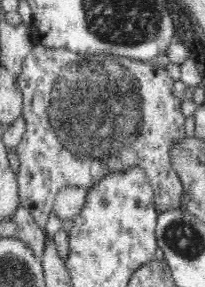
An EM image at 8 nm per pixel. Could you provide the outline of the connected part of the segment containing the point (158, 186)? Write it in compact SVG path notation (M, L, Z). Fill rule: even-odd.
M33 45L28 51L27 57L23 61L22 71L18 76L16 84L19 86L23 96L22 116L25 118L25 131L22 140L16 147L16 153L20 162L19 171L16 175L18 183L18 196L20 197L20 205L29 209L37 225L45 230L45 225L49 214L54 209L54 197L63 186L85 186L90 187L98 184L99 181L105 180L107 176L125 175L127 172L134 171L139 168L146 175L148 183L151 183L152 205L159 215L167 212L178 212L181 209L181 199L184 197L184 189L181 176L173 162L171 161L171 149L175 149L182 139L185 137L185 114L181 112L182 100L175 98L172 92L174 81L166 69L158 68L154 62L144 63L143 61L130 60L128 57L99 55L89 56L77 55L75 52L69 51L67 48L47 45Z

